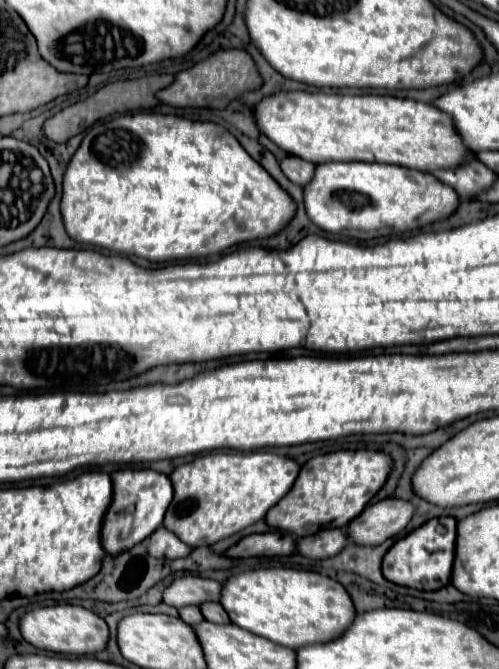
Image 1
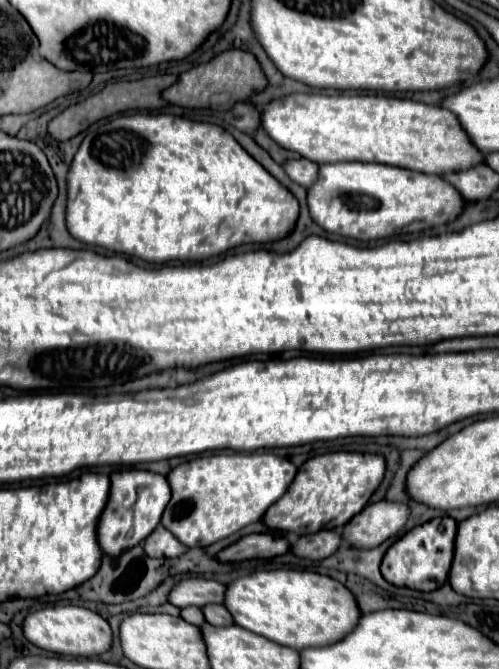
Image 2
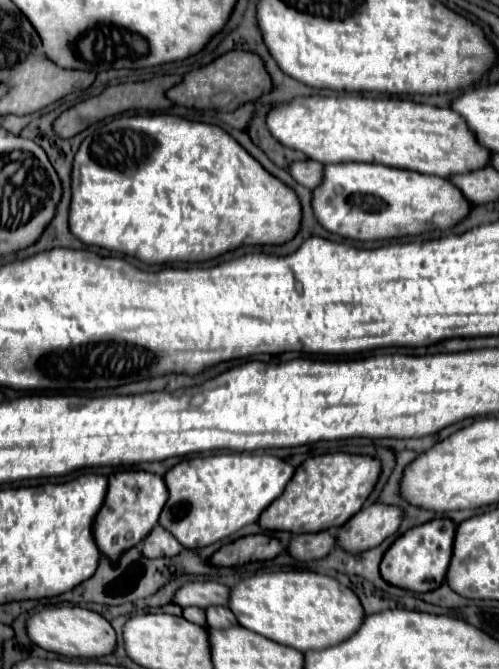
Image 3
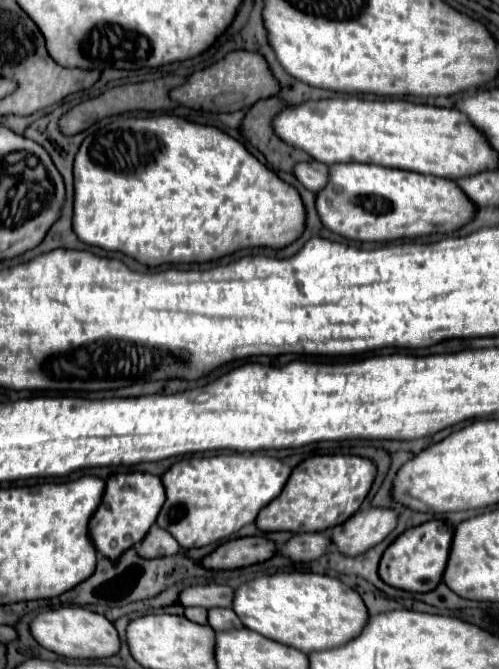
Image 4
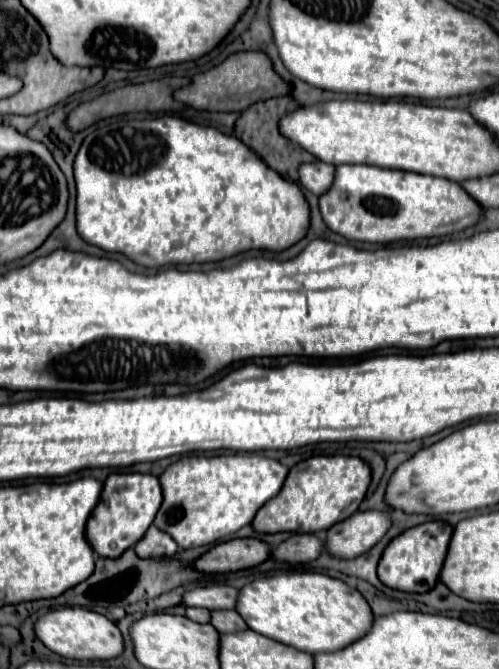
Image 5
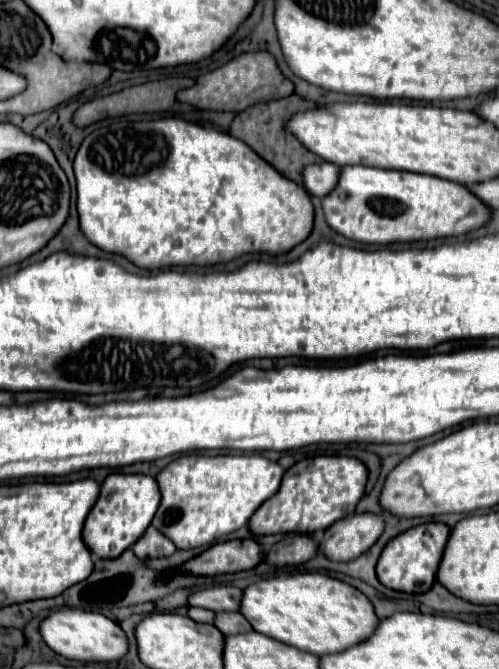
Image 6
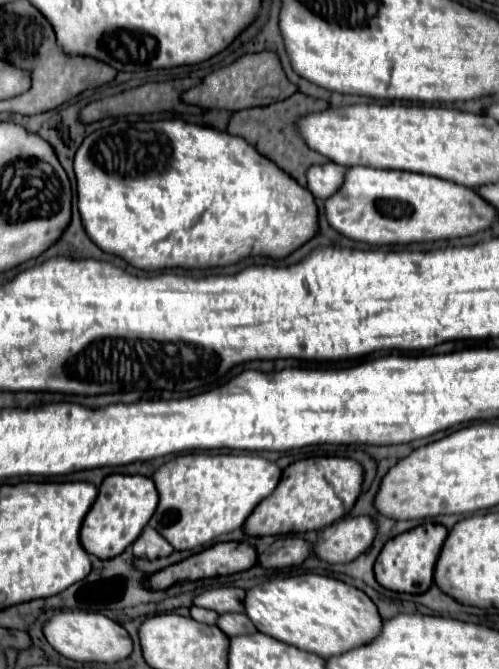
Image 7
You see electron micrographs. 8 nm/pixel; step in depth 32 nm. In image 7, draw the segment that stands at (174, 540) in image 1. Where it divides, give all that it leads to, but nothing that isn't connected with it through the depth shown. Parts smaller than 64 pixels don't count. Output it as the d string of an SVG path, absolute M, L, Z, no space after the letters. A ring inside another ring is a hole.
M144 528L142 534L138 536L138 540L132 544L132 552L136 558L154 560L154 558L170 556L174 552L174 548L156 530Z

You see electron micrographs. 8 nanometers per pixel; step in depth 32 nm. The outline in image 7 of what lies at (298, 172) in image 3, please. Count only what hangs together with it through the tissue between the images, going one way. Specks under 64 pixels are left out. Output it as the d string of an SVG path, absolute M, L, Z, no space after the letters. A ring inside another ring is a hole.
M334 162L322 164L322 166L312 166L308 170L308 188L310 192L320 198L326 200L328 196L332 196L332 192L336 192L336 188L340 188L340 184L344 184L344 166L338 166Z

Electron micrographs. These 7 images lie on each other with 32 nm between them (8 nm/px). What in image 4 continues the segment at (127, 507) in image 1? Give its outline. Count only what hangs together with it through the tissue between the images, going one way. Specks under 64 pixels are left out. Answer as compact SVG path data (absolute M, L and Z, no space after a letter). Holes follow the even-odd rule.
M116 474L106 480L104 488L104 500L100 502L100 508L96 510L96 516L92 516L92 524L88 526L92 544L96 544L96 552L102 556L108 556L116 560L122 552L142 542L150 526L156 522L156 516L166 500L162 480L154 474Z

